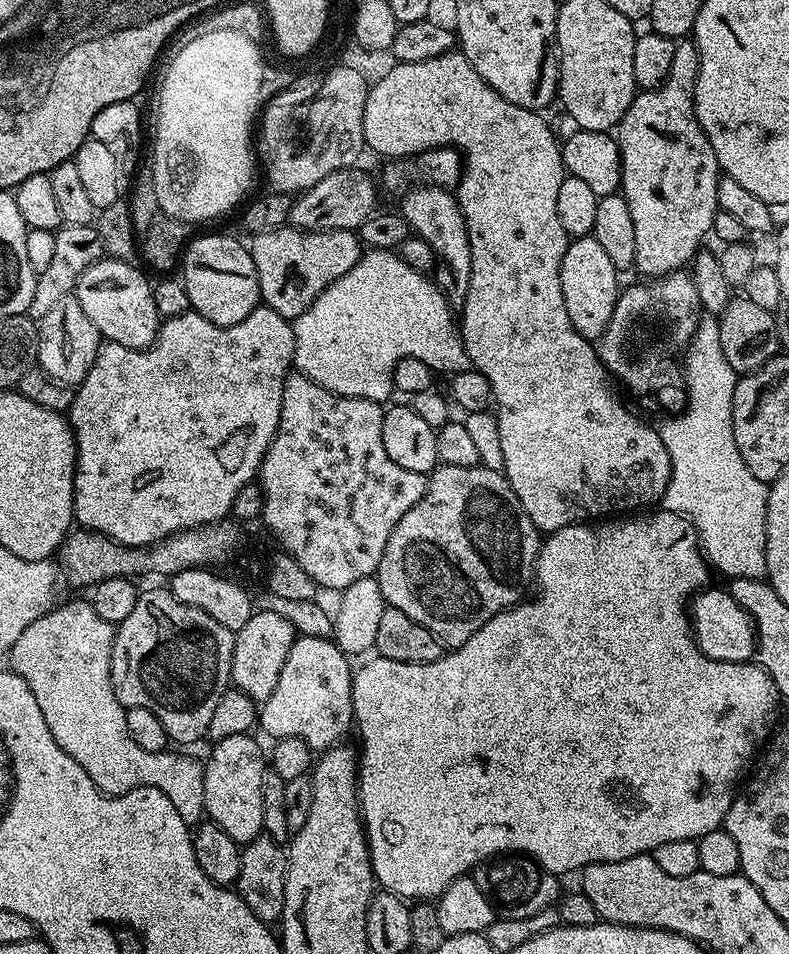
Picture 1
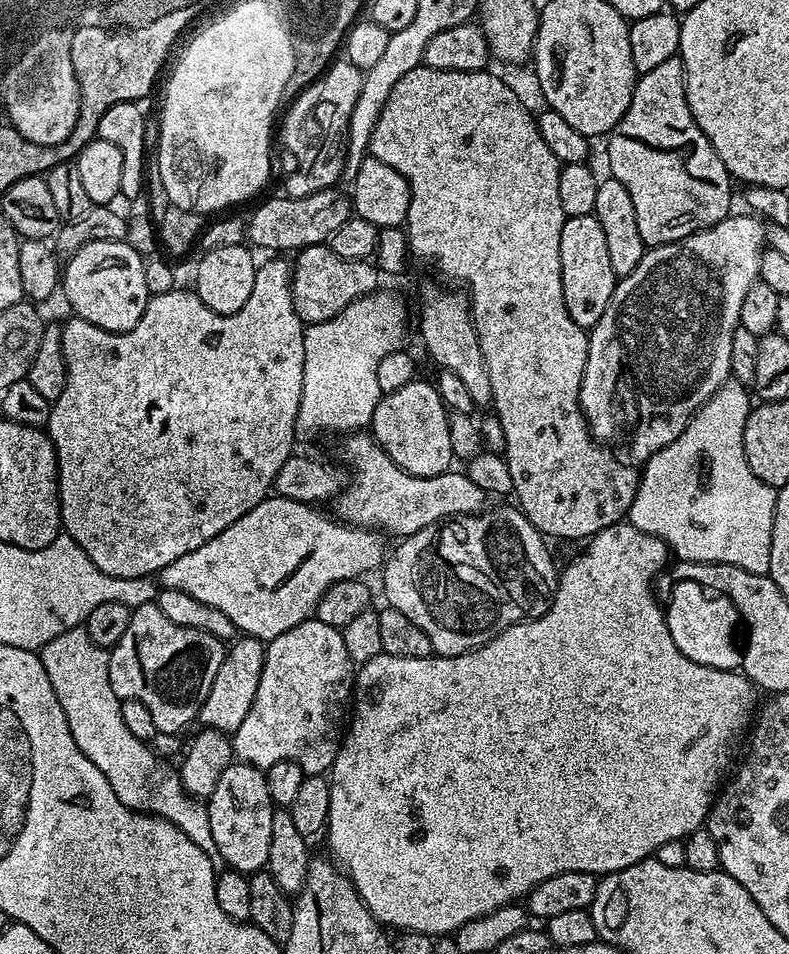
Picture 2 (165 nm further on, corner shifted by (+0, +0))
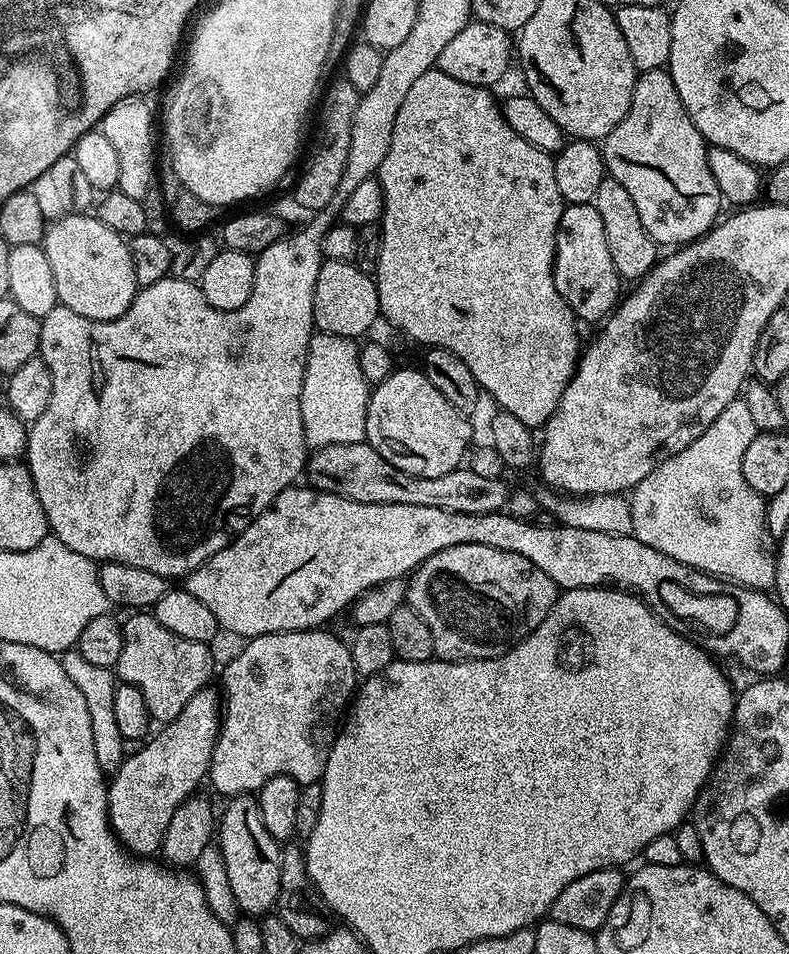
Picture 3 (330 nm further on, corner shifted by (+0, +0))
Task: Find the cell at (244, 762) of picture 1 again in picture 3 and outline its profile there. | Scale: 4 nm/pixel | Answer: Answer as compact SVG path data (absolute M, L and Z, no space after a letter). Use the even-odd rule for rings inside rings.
M245 794L229 799L224 817L218 820L218 847L226 862L226 878L230 878L230 890L238 898L241 913L248 918L264 918L277 907L276 899L282 896L279 864L281 845L262 826L262 814L256 796Z

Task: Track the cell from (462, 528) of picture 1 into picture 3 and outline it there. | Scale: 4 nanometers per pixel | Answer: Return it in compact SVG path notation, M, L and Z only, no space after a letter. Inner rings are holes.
M487 542L480 544L458 544L450 546L441 552L435 552L430 558L420 561L418 567L411 573L407 581L407 607L413 608L418 615L430 626L434 646L436 647L435 655L441 660L493 660L496 656L506 654L509 648L514 644L520 644L543 620L548 616L548 612L556 605L558 587L550 578L535 568L518 553L507 552L504 549L492 548Z

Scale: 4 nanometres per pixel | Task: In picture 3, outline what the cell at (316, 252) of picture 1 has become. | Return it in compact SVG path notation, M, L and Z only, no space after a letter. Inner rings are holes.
M325 259L318 270L318 282L314 286L314 314L312 323L316 332L325 332L335 336L347 336L349 338L364 338L368 331L375 326L376 320L381 319L380 303L378 302L378 290L375 279L368 276L360 268L355 268L355 263L347 260Z

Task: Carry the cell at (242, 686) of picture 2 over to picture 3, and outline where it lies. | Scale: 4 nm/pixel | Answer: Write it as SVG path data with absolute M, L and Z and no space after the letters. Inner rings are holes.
M211 690L194 694L194 698L182 706L182 714L167 721L156 737L153 735L147 742L141 743L137 747L141 748L133 756L131 753L116 769L108 784L108 823L116 839L133 857L152 858L159 853L166 826L170 826L170 818L174 818L174 810L178 810L178 806L182 806L182 802L195 793L192 791L200 783L205 783L221 723L222 704L216 701L215 694Z

